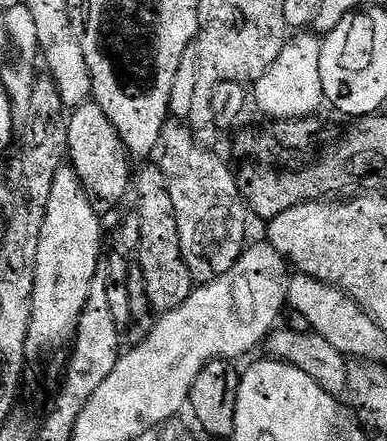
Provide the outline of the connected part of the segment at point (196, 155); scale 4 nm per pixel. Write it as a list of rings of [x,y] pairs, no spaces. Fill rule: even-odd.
[[[169,120],[163,125],[163,137],[161,139],[161,155],[163,159],[158,159],[157,165],[165,172],[165,184],[169,184],[169,197],[173,199],[173,212],[177,212],[177,232],[181,236],[181,256],[185,256],[185,264],[191,273],[192,283],[202,284],[211,282],[214,278],[220,278],[225,272],[229,272],[229,268],[233,268],[233,264],[237,264],[237,260],[241,257],[245,249],[247,238],[247,218],[249,219],[249,211],[243,201],[243,196],[239,192],[239,180],[236,171],[230,170],[215,150],[206,150],[204,146],[199,146],[193,140],[190,126],[179,120]]]

